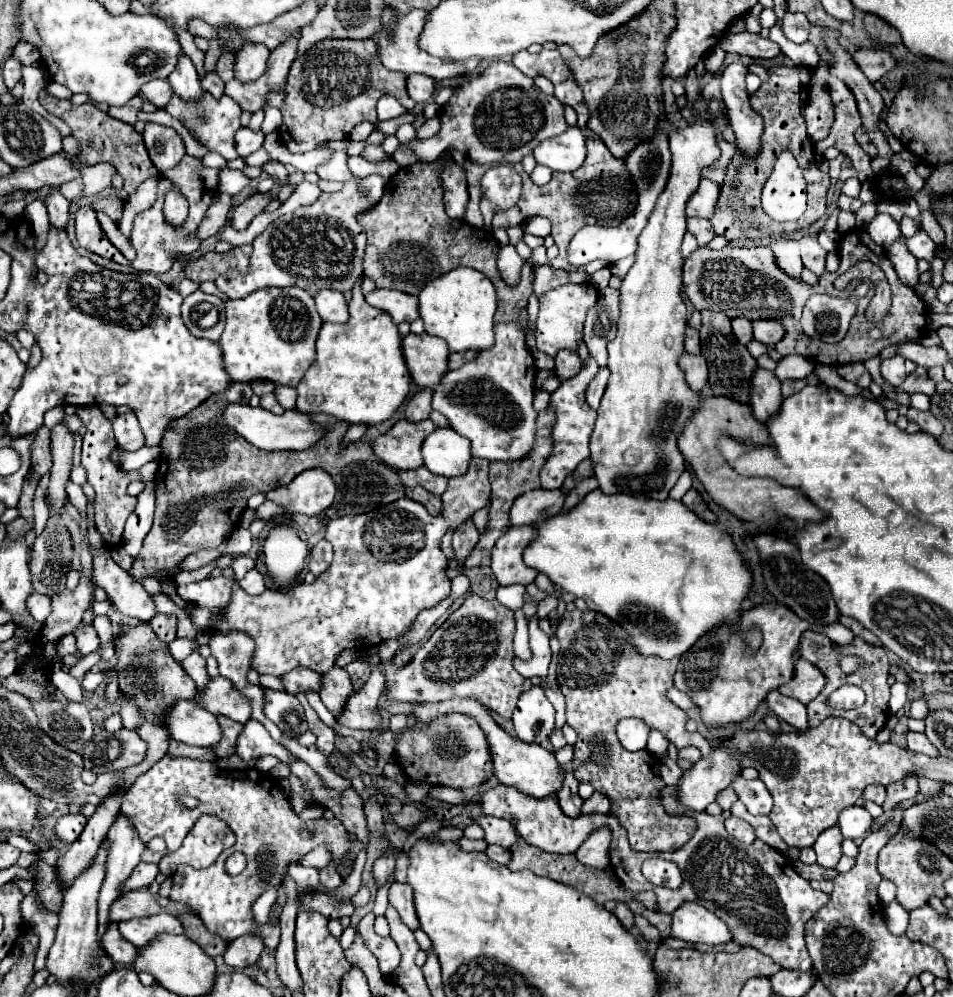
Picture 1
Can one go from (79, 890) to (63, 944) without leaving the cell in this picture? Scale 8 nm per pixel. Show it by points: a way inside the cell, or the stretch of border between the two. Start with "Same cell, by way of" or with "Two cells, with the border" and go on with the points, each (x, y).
Same cell, by way of (74, 919)

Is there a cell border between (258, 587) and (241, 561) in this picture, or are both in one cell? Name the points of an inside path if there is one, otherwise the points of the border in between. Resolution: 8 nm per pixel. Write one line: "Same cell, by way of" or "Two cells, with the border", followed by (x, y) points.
Two cells, with the border (237, 580), (243, 579), (249, 570), (256, 568)

